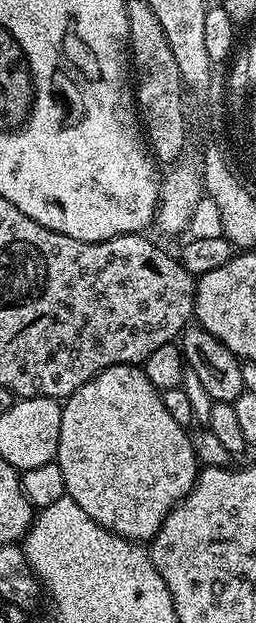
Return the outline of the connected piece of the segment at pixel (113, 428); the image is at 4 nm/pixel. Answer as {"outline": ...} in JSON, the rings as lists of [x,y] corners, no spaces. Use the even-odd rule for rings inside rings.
{"outline":[[[129,363],[106,367],[104,371],[96,373],[88,383],[81,385],[81,389],[77,389],[65,400],[62,408],[61,437],[59,438],[57,461],[61,465],[61,473],[65,476],[66,498],[77,501],[77,505],[81,505],[81,509],[85,509],[85,513],[89,513],[89,517],[93,517],[93,521],[97,521],[97,525],[101,525],[106,531],[112,531],[121,537],[136,541],[150,541],[154,539],[155,534],[161,529],[165,517],[177,504],[187,498],[195,484],[195,478],[201,470],[200,461],[193,453],[193,445],[191,444],[188,428],[177,425],[177,421],[173,421],[173,416],[170,415],[169,409],[165,409],[161,392],[150,383],[144,368]]]}

